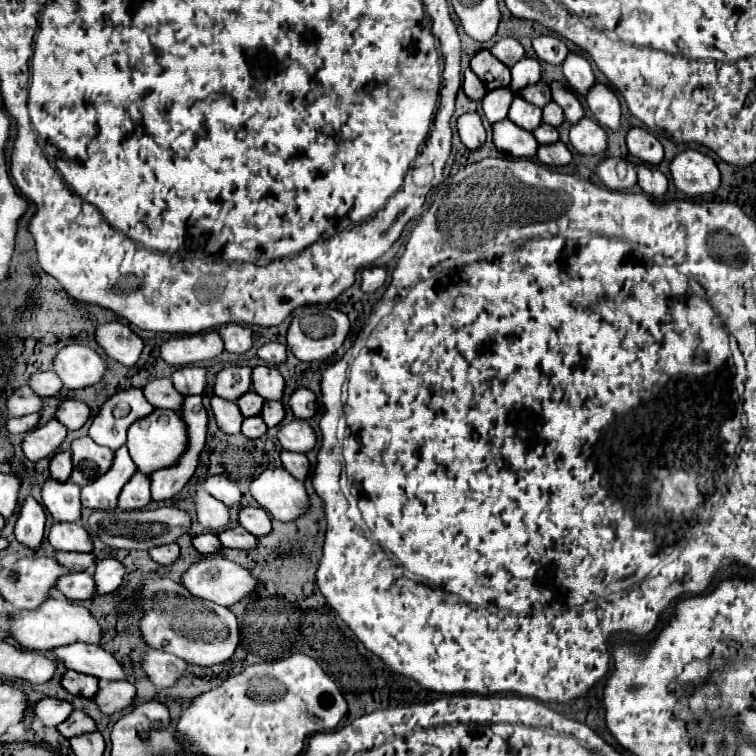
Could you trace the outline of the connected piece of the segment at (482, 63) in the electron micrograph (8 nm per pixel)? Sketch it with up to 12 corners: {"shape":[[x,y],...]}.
{"shape":[[489,50],[471,58],[471,70],[489,88],[511,84],[511,72]]}

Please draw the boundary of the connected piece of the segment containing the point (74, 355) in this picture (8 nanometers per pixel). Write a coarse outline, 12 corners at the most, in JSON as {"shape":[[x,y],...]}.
{"shape":[[69,344],[51,370],[63,388],[97,384],[105,364],[89,346]]}

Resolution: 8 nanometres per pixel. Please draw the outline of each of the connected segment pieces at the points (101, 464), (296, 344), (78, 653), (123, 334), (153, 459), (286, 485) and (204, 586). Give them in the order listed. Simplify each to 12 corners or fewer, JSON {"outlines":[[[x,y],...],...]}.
{"outlines":[[[89,436],[71,442],[69,480],[87,486],[103,476],[115,452]],[[301,306],[287,346],[301,362],[325,360],[343,344],[349,318]],[[73,642],[51,650],[65,670],[99,680],[125,672],[99,644]],[[121,322],[97,326],[95,340],[109,358],[133,366],[143,340]],[[155,408],[129,426],[139,472],[167,468],[185,450],[175,410]],[[283,468],[263,470],[249,494],[271,518],[309,508],[305,486]],[[221,556],[191,564],[181,584],[197,598],[231,606],[257,580]]]}

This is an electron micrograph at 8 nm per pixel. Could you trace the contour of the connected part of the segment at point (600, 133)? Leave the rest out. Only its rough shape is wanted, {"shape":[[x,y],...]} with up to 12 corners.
{"shape":[[583,116],[571,126],[579,154],[605,154],[607,132]]}

